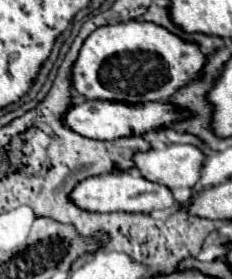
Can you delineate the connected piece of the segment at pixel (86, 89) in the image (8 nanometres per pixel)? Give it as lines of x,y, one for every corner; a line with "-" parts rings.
129,20
125,24
101,26
83,42
77,62
71,66
71,86
89,100
111,102
157,102
173,96
181,86
201,74
205,56
197,44
187,44
163,26

